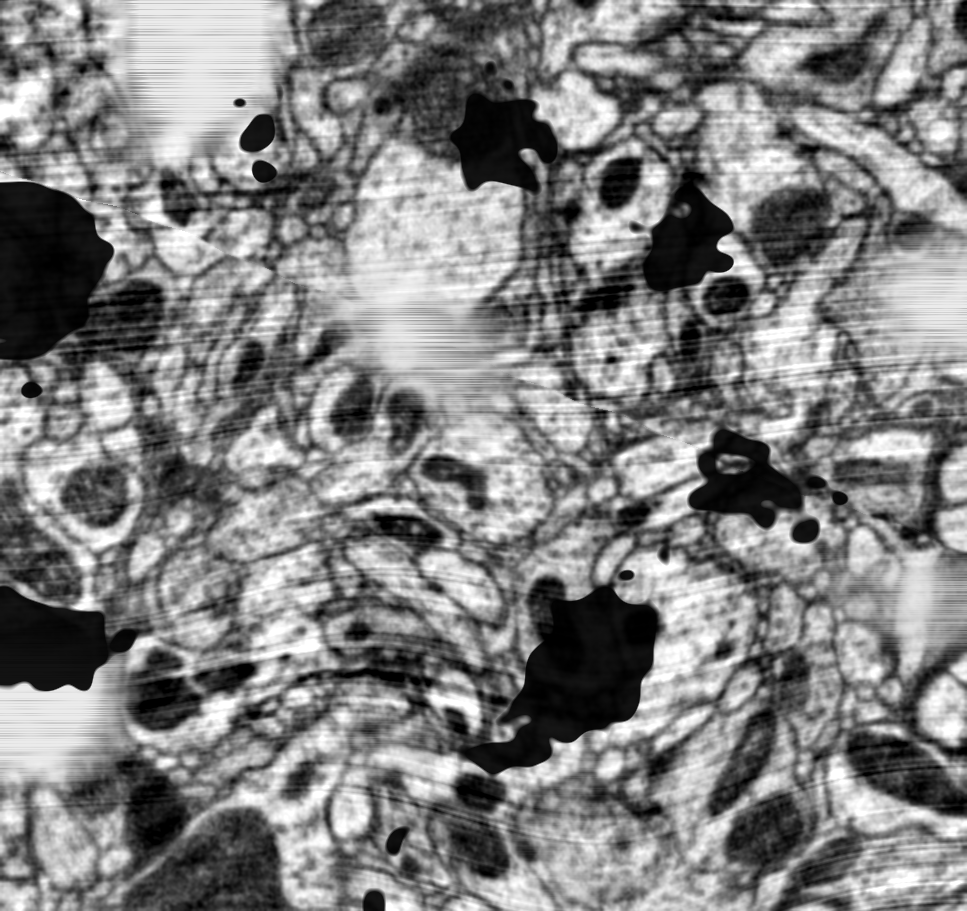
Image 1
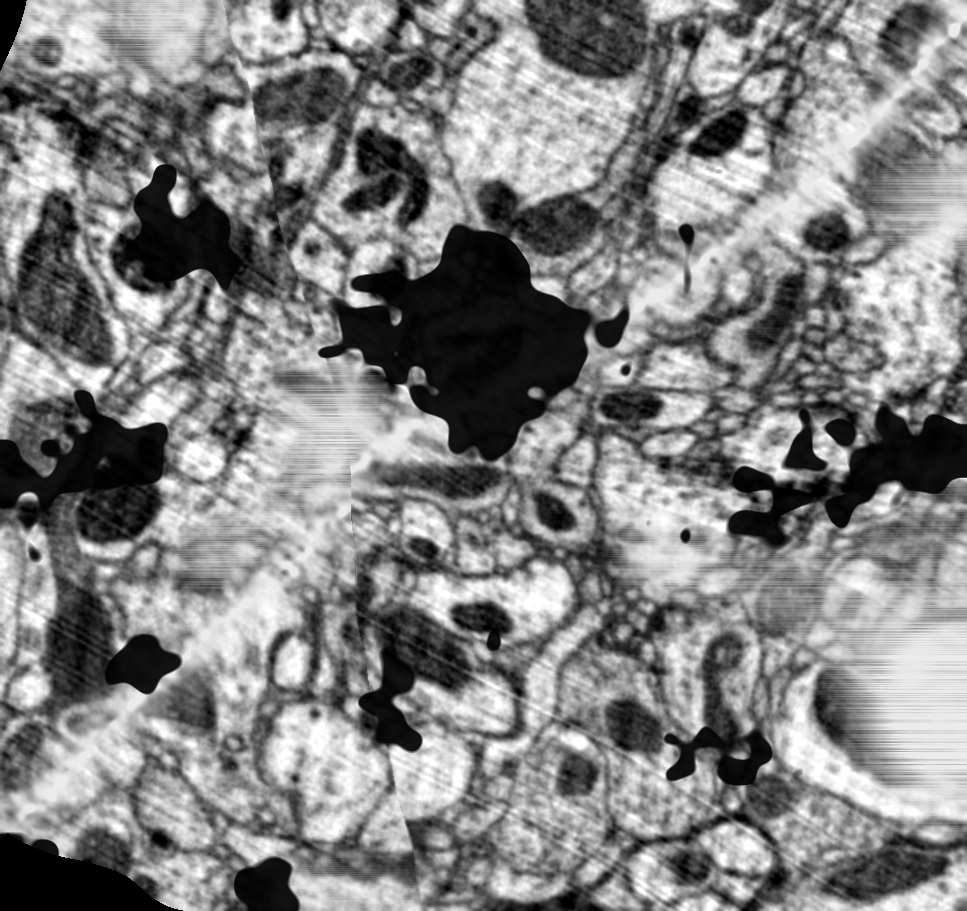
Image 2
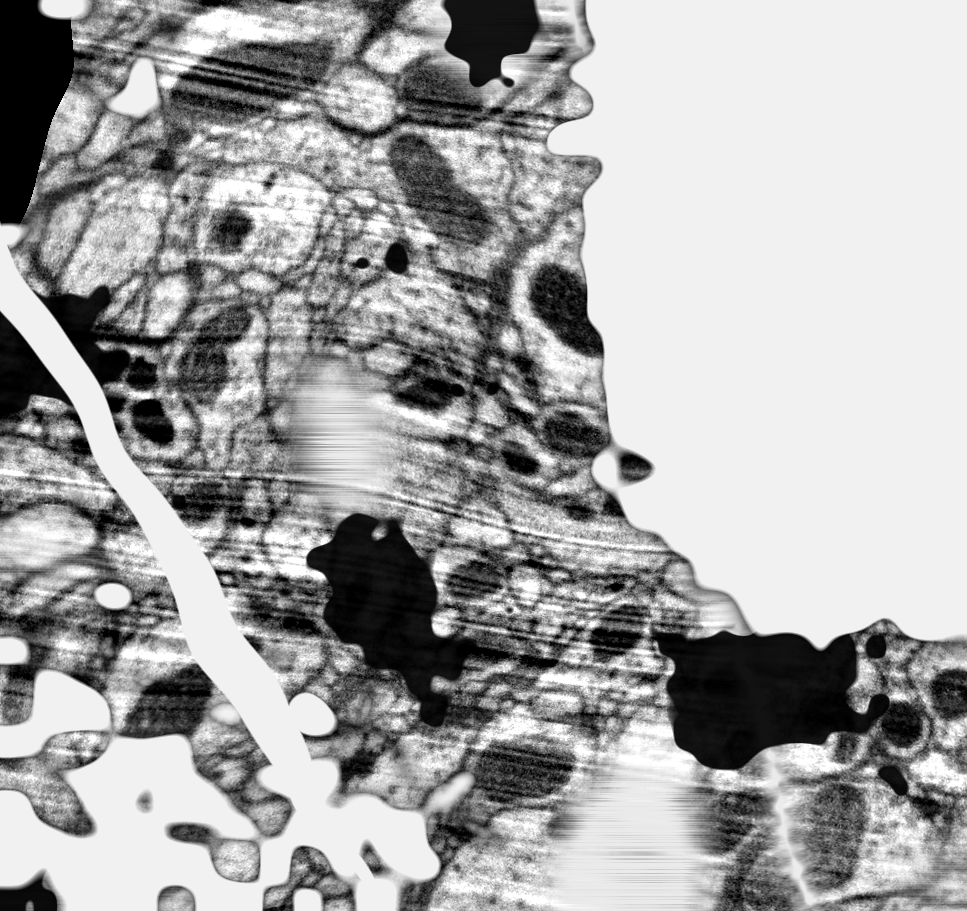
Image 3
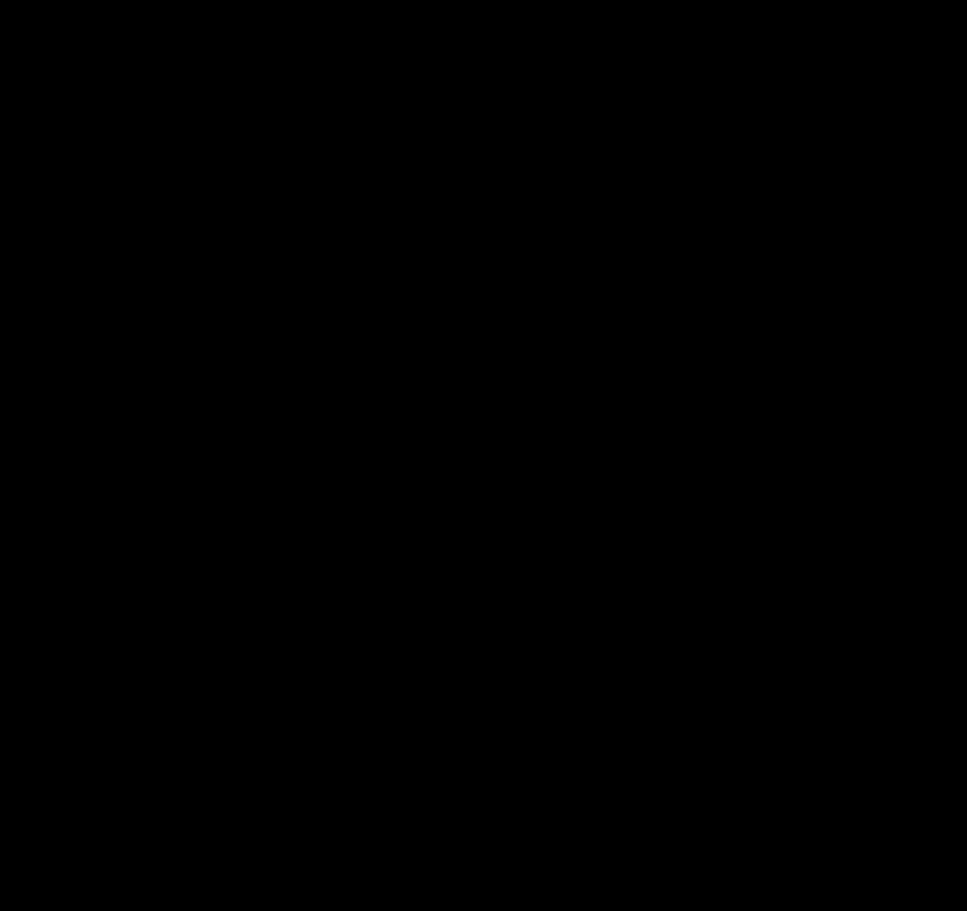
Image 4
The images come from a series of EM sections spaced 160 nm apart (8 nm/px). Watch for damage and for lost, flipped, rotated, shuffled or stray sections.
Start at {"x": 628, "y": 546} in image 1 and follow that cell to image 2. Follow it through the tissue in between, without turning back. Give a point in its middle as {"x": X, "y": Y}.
{"x": 576, "y": 466}

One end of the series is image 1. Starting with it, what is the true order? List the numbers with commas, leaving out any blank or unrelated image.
1, 2, 3

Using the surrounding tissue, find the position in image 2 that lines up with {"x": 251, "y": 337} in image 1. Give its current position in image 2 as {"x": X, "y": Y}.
{"x": 305, "y": 144}

